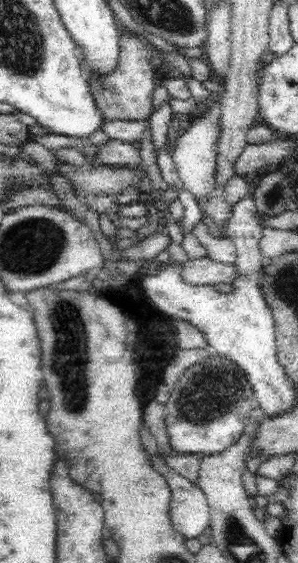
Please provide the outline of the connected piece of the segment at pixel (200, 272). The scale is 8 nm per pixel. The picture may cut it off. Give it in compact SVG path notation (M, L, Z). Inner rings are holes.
M206 258L190 260L183 265L182 270L182 279L194 286L214 286L219 283L233 285L238 275L235 265L226 265Z

